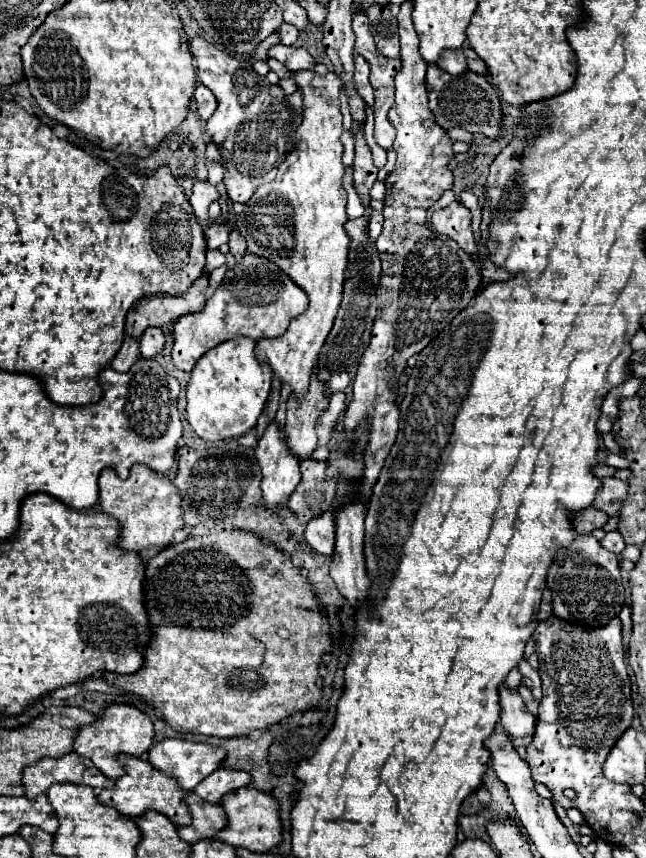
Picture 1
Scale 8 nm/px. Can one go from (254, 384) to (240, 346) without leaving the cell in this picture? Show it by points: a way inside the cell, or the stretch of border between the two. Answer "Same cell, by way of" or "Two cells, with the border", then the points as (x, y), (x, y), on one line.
Same cell, by way of (249, 365)

